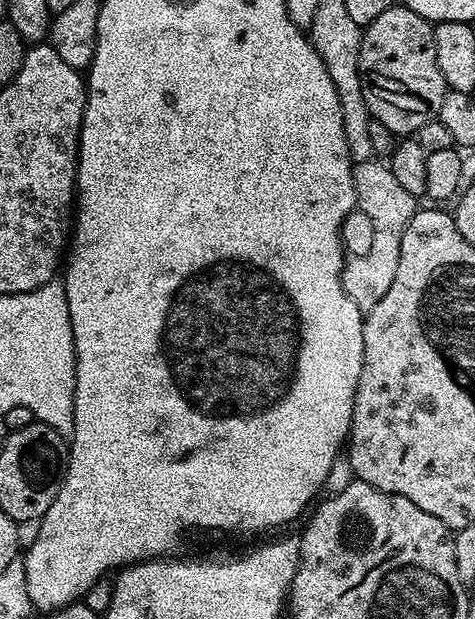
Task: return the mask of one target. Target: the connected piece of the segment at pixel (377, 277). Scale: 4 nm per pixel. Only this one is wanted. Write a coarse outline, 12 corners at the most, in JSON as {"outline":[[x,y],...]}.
{"outline":[[383,160],[355,162],[368,250],[340,278],[361,311],[394,283],[418,201]]}

